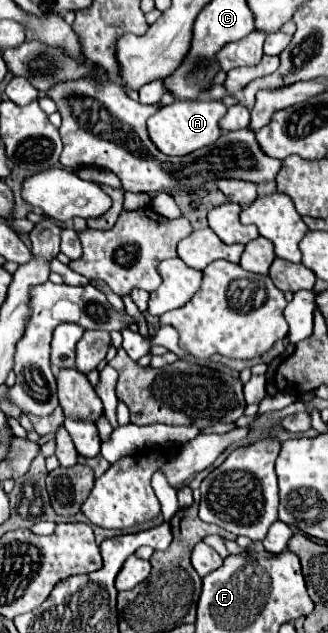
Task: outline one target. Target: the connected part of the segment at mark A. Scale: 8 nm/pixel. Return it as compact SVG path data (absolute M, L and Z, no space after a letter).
M176 100L170 106L160 108L154 116L148 118L148 136L162 154L166 154L166 156L186 156L186 154L192 154L194 150L210 146L218 140L218 136L220 136L218 122L224 114L226 114L226 106L222 102Z

